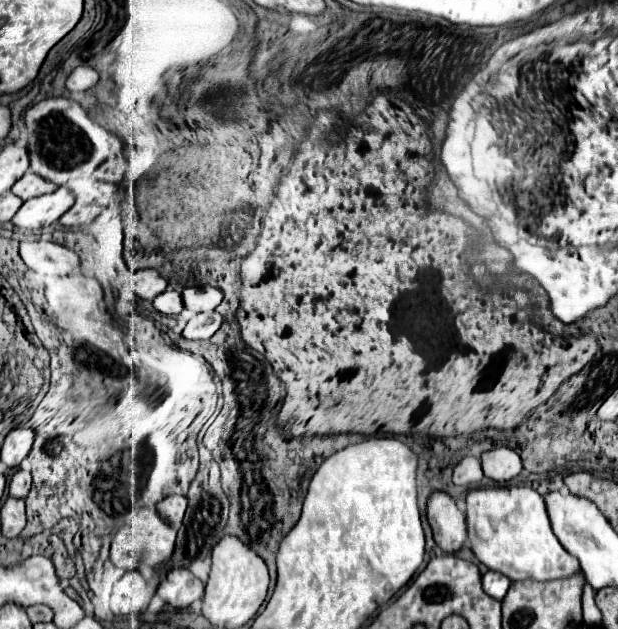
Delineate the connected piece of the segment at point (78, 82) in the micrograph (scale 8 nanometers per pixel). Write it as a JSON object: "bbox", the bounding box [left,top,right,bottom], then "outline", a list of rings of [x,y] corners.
{"bbox":[67,66,99,92],"outline":[[[77,66],[71,72],[71,76],[67,78],[67,90],[71,90],[71,92],[83,92],[83,90],[93,88],[97,84],[97,80],[99,80],[99,76],[97,76],[97,72],[93,68],[89,68],[89,66]]]}

